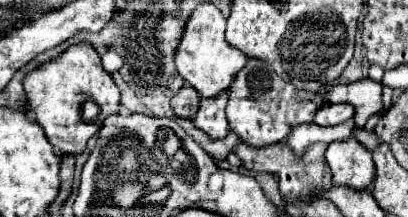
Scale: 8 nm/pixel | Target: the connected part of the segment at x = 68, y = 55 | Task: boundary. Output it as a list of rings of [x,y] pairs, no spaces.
[[[89,43],[73,45],[59,59],[31,71],[23,85],[35,121],[43,127],[49,143],[65,155],[83,153],[87,141],[101,129],[105,117],[119,113],[119,89]]]

